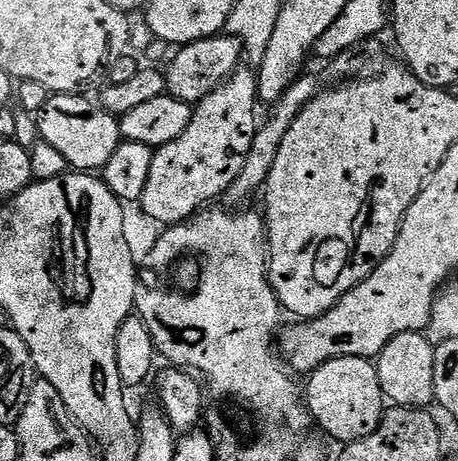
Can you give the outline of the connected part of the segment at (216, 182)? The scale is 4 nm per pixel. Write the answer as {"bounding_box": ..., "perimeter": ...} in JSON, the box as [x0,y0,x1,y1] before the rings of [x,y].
{"bounding_box":[141,69,260,225],"perimeter":[[[239,69],[234,72],[230,78],[220,84],[212,93],[208,93],[208,97],[204,97],[194,107],[194,116],[192,121],[188,121],[188,129],[184,129],[184,133],[180,133],[180,137],[176,137],[176,141],[172,141],[168,145],[157,148],[152,157],[152,170],[148,172],[148,185],[144,189],[141,197],[142,207],[149,217],[154,217],[156,221],[163,225],[173,225],[183,223],[186,219],[191,219],[193,215],[197,215],[199,211],[209,208],[213,199],[221,200],[226,194],[226,190],[232,185],[232,181],[236,181],[236,177],[240,177],[240,169],[244,169],[244,161],[248,157],[248,149],[252,149],[252,141],[254,134],[257,133],[260,126],[260,104],[258,102],[258,77],[253,70],[245,71]]]}

